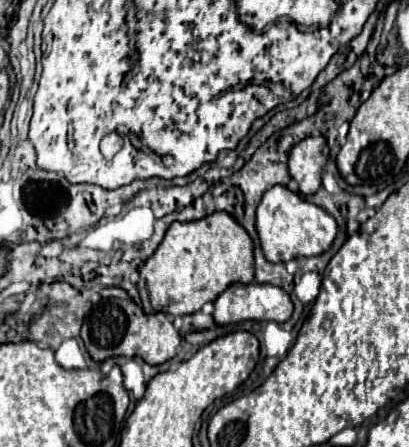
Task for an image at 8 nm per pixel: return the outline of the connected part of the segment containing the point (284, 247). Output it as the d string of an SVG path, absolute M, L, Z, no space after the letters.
M275 185L257 207L257 233L265 257L273 263L287 263L289 259L325 253L337 235L337 223L325 209L305 201L283 185Z

